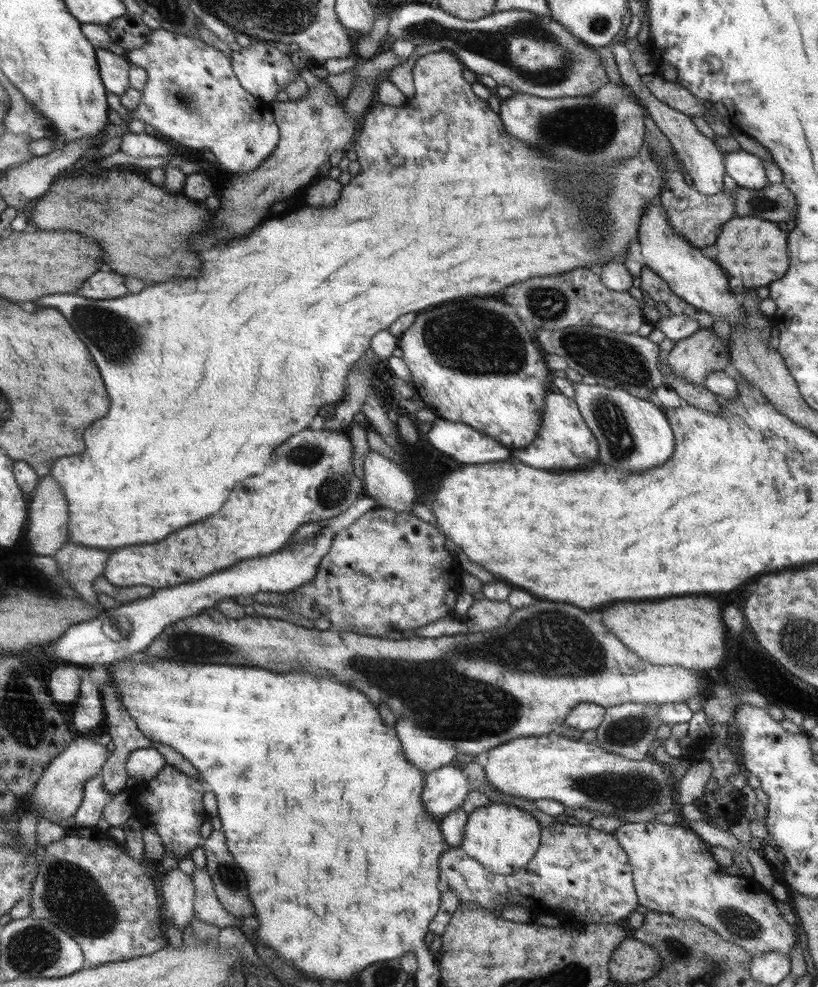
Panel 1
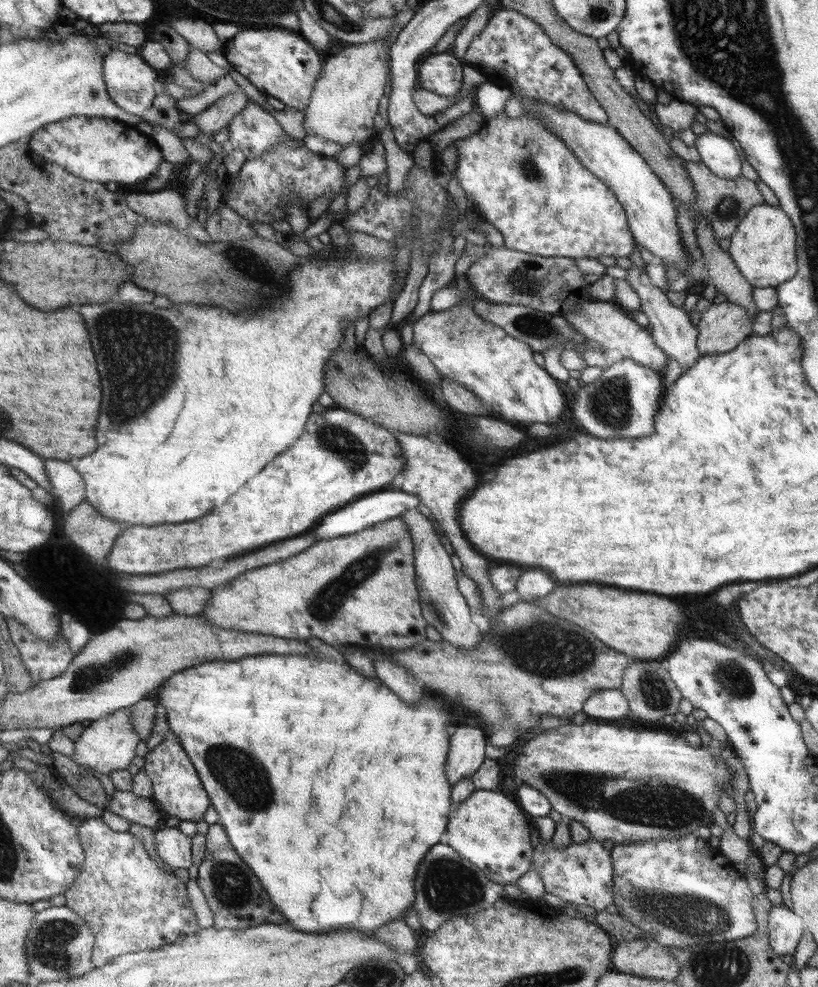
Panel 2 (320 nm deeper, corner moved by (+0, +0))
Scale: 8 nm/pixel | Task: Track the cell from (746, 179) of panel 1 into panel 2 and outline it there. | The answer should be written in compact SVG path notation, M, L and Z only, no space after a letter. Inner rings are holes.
M713 127L696 137L696 146L700 160L712 171L712 174L728 180L741 174L742 161L732 145L730 134Z

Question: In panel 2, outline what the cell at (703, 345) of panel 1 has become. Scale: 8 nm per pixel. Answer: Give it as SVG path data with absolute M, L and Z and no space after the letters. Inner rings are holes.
M735 302L712 303L701 312L697 324L697 347L704 354L732 352L753 334L753 318L748 310Z

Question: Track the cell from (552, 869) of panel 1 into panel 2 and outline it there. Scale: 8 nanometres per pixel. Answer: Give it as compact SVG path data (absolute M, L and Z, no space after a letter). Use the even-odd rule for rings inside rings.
M552 840L538 844L533 850L531 869L544 881L545 890L565 902L604 911L614 904L614 866L611 852L600 841L588 840L580 844L557 848Z

